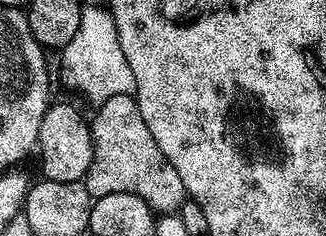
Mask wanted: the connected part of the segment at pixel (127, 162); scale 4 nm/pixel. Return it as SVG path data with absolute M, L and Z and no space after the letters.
M130 95L109 97L95 111L95 119L90 120L91 140L93 141L93 161L87 170L87 192L95 199L109 193L133 193L141 197L156 213L175 213L188 198L177 169L169 165L165 153L153 141L141 109Z

